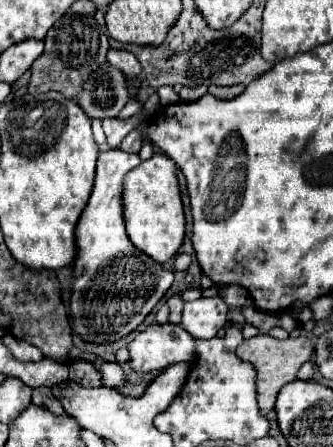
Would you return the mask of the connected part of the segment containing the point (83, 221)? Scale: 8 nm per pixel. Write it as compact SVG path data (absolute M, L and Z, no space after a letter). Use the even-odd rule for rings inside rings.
M119 148L101 152L99 160L97 160L97 176L95 176L95 186L93 186L91 198L77 222L77 230L75 230L77 254L75 254L75 262L73 262L73 286L71 286L69 310L73 316L75 334L91 344L111 344L111 342L121 340L129 332L133 332L173 284L173 272L163 268L155 260L151 260L147 254L139 252L125 234L123 206L121 206L121 184L123 184L123 176L139 164L141 164L141 158L137 154L127 154Z

